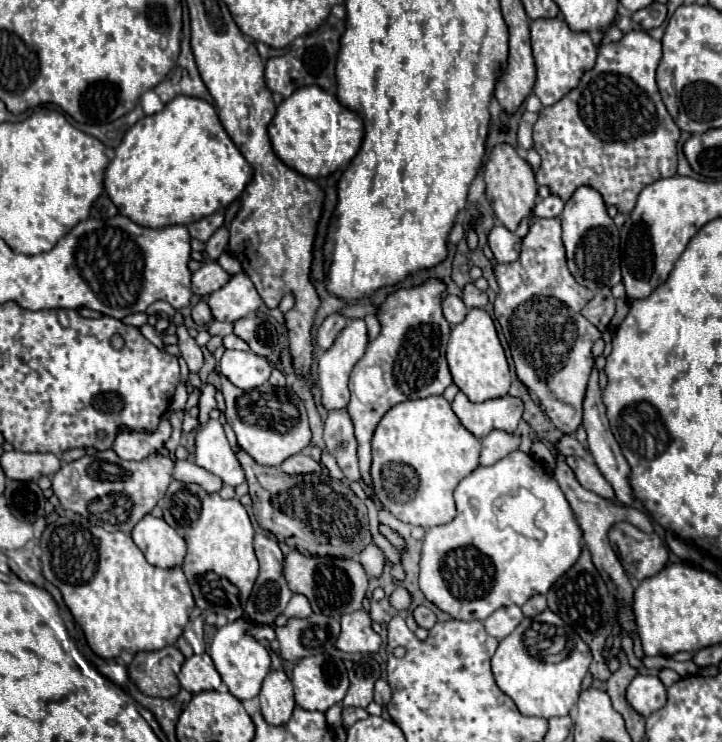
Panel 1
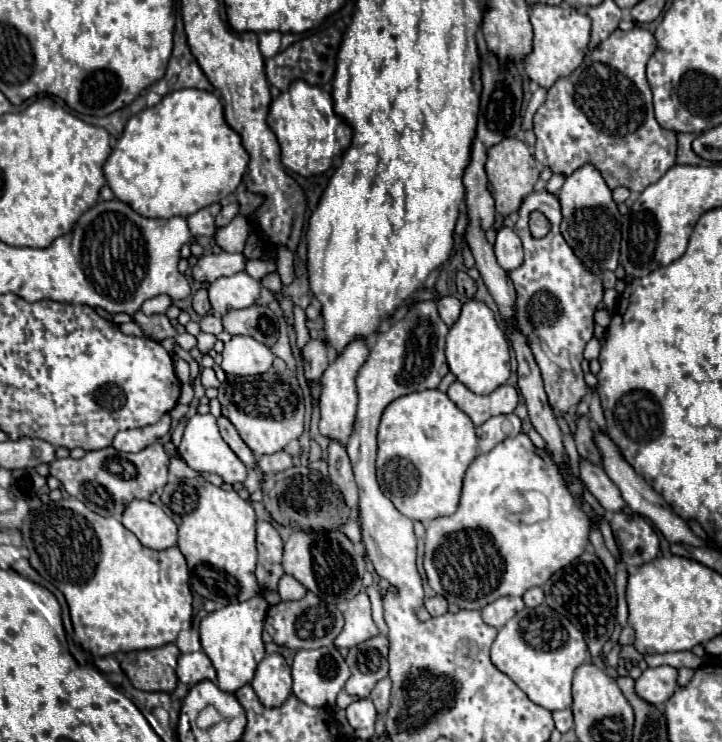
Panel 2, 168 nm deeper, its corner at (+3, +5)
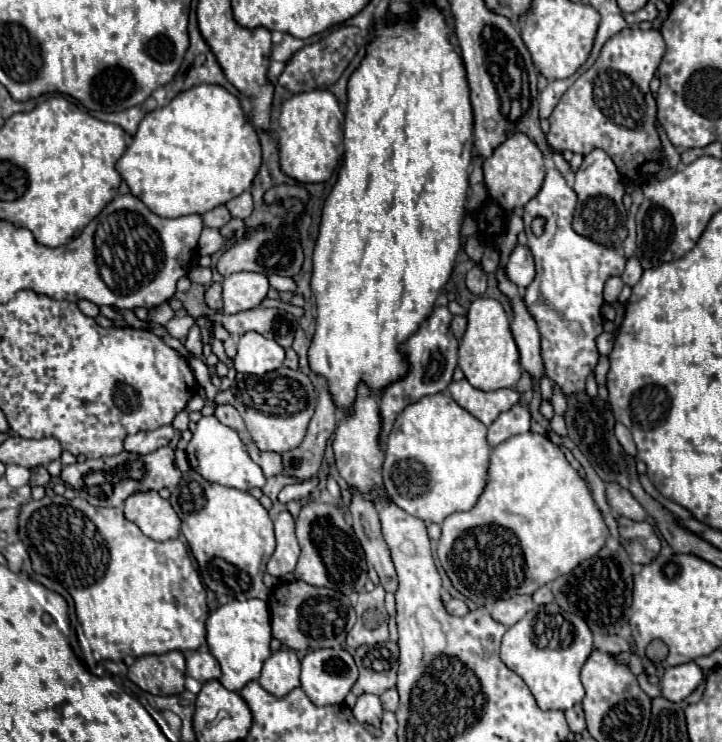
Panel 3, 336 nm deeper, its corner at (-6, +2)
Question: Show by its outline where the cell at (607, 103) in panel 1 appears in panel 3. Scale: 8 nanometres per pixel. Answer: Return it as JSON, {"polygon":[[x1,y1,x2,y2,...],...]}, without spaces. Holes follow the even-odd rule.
{"polygon":[[625,27,621,33,611,37,603,45,597,61,583,75,577,77,577,81,565,91,565,95,553,109,549,117,551,127,547,133,547,143,551,151,553,153,571,151,587,155,593,149,603,149,617,165,617,171,625,183,639,185,649,175,657,175,665,165,665,153,657,133,657,103,649,89,649,83,659,67,663,53,665,53,665,41,657,29,641,31,637,27]]}

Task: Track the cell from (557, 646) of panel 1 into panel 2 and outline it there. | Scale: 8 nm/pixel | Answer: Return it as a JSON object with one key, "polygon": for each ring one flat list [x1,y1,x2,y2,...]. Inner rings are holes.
{"polygon":[[544,602,538,608,524,608,498,630,490,658,534,704,554,712,572,704,572,674,588,658,588,648,582,632]]}

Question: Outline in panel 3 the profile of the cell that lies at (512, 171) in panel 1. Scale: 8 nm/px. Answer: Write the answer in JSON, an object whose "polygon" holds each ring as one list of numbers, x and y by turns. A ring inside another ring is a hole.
{"polygon":[[523,133,513,135,503,145,499,145,487,161,483,161,483,173,491,199,495,199,505,211,515,211,517,207,523,207,531,197,535,197,543,185,545,179,543,153,527,135]]}

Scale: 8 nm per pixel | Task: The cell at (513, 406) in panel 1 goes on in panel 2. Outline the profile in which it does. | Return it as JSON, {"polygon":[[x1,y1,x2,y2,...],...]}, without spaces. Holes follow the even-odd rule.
{"polygon":[[456,380,448,388,448,398,462,412,466,412,476,426,480,426,480,424,484,424,492,416,514,412,516,404,518,404,518,390,514,386,510,386,510,384,502,384,492,394,478,396,474,392,470,392,462,382]]}

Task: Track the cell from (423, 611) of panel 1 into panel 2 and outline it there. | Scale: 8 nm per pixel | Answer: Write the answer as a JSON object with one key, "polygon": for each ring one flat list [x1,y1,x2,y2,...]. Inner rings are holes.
{"polygon":[[434,596,434,598,426,600,424,606,428,608,430,616,442,616,442,614,448,612,448,602,446,602,442,596]]}

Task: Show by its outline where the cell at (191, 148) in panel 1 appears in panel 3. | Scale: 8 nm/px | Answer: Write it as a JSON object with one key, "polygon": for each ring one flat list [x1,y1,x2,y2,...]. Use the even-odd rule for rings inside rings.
{"polygon":[[201,83,199,87,181,91,169,105,147,113,139,123,133,143,115,167,121,179,129,185,131,195,141,199,153,213,159,217,183,217,193,213,203,215,247,191,259,171,259,165,259,137,255,127,247,121,239,99,223,87]]}

